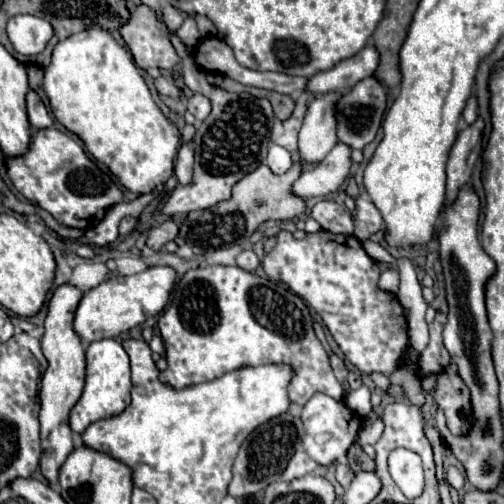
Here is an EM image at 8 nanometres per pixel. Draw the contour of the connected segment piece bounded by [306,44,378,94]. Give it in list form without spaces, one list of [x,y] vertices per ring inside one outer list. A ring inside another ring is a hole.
[[[368,44],[364,50],[360,50],[356,56],[342,60],[330,70],[318,72],[308,80],[306,90],[312,94],[328,94],[328,92],[340,92],[344,88],[352,88],[362,78],[374,76],[378,68],[378,52],[372,44]]]

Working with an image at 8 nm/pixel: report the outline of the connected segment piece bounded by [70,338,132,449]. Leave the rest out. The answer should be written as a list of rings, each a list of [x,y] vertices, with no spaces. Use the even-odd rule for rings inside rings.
[[[112,338],[92,342],[86,348],[86,386],[84,386],[80,400],[76,402],[76,406],[70,412],[70,428],[73,431],[75,449],[83,445],[82,434],[92,422],[110,418],[110,416],[122,412],[130,404],[130,390],[132,390],[130,360],[128,360],[128,354],[122,348],[122,344]]]

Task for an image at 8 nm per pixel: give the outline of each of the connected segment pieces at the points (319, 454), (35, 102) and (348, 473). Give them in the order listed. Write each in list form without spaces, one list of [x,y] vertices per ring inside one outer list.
[[[314,394],[302,408],[302,422],[304,422],[304,440],[302,446],[318,464],[328,466],[336,462],[340,456],[346,454],[350,444],[356,440],[356,434],[362,426],[362,418],[354,414],[338,400],[326,396],[326,394]]]
[[[30,90],[30,92],[26,94],[26,108],[28,108],[28,120],[30,120],[30,126],[32,126],[32,130],[50,128],[50,126],[54,124],[52,116],[48,114],[46,106],[42,104],[40,96],[38,96],[34,90]]]
[[[338,464],[338,470],[336,470],[336,480],[342,484],[342,488],[346,490],[350,486],[354,478],[354,470],[348,466],[348,464]]]

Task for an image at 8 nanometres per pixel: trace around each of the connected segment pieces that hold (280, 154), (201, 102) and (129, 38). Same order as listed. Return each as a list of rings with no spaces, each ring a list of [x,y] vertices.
[[[274,144],[274,146],[270,146],[264,164],[276,174],[284,174],[284,172],[288,172],[288,168],[292,168],[292,154],[286,148]]]
[[[194,94],[188,100],[188,112],[192,112],[194,118],[202,122],[210,114],[210,100],[206,96],[202,96],[202,94]]]
[[[140,4],[136,10],[130,12],[130,22],[120,28],[120,34],[140,68],[146,70],[150,66],[156,66],[160,70],[174,70],[174,66],[178,64],[178,56],[160,22],[154,18],[154,14],[150,20],[148,14],[152,14],[152,10]]]

